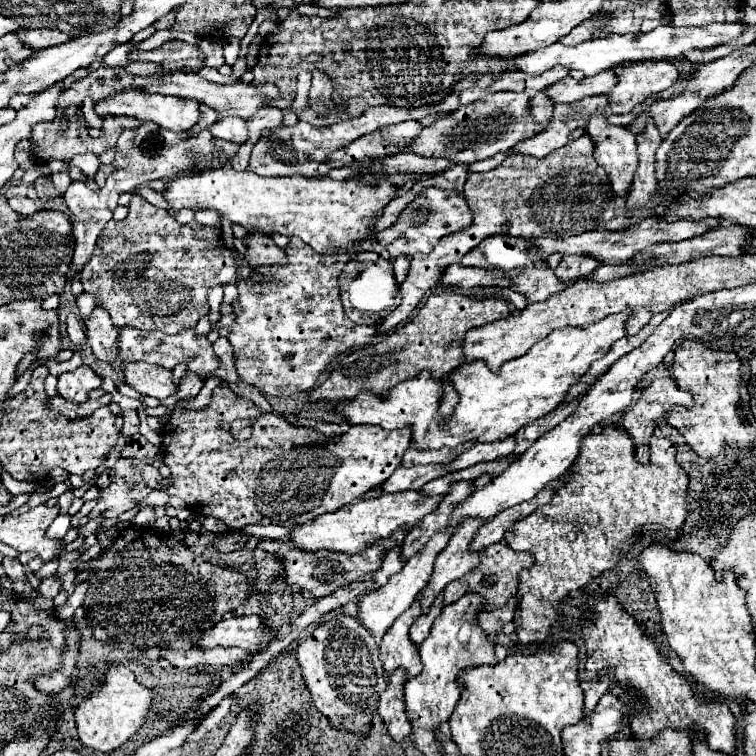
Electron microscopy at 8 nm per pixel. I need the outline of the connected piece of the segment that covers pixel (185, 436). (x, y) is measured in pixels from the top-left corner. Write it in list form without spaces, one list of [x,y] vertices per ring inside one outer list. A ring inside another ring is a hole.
[[[215,387],[211,405],[207,409],[173,409],[163,429],[163,463],[171,469],[171,483],[165,487],[165,493],[179,495],[191,511],[213,515],[225,521],[225,525],[229,527],[303,525],[305,521],[313,521],[323,513],[337,511],[359,499],[367,491],[379,487],[399,467],[401,457],[409,445],[409,427],[387,431],[377,425],[357,425],[351,427],[347,433],[327,441],[323,433],[315,429],[293,425],[277,413],[259,413],[259,409],[249,399],[235,395],[225,387]],[[235,419],[253,419],[251,439],[237,441],[231,437],[229,425]]]

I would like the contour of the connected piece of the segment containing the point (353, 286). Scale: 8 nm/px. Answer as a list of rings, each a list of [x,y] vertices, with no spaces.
[[[385,259],[349,261],[339,275],[339,285],[341,285],[341,299],[345,305],[345,313],[355,323],[377,325],[385,315],[389,315],[399,305],[399,285],[395,281],[391,261]]]

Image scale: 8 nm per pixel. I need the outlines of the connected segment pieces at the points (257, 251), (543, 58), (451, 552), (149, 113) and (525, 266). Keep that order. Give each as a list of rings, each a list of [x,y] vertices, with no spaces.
[[[249,233],[249,237],[243,239],[243,243],[247,243],[245,259],[251,263],[251,267],[273,265],[273,263],[285,265],[285,251],[277,247],[269,235]]]
[[[709,23],[703,27],[671,27],[671,25],[661,25],[649,33],[637,33],[637,35],[609,35],[605,39],[593,39],[579,43],[577,47],[565,47],[561,43],[549,45],[545,49],[537,49],[531,53],[525,53],[515,59],[515,69],[529,73],[529,75],[541,75],[555,65],[563,65],[567,69],[579,69],[585,75],[597,75],[605,69],[615,69],[621,65],[629,65],[633,61],[659,61],[667,57],[679,57],[687,51],[693,49],[711,49],[717,45],[723,45],[731,39],[737,39],[743,33],[745,25],[741,23]]]
[[[477,519],[465,521],[461,529],[457,529],[457,533],[453,535],[453,541],[449,541],[445,551],[441,553],[441,557],[437,557],[435,571],[433,577],[429,579],[429,585],[417,595],[423,613],[429,613],[431,603],[445,589],[447,583],[461,579],[465,573],[477,567],[479,553],[469,553],[469,541],[473,539],[473,533],[477,533],[477,529],[483,523],[485,521],[477,521]]]
[[[139,89],[133,91],[121,91],[115,97],[109,97],[107,101],[101,101],[101,105],[95,105],[97,115],[129,115],[141,121],[153,121],[163,129],[171,129],[171,131],[189,131],[201,115],[199,109],[199,101],[193,99],[183,99],[183,97],[171,97],[171,95],[149,95],[149,93],[141,93]]]
[[[509,235],[489,237],[489,239],[481,241],[481,245],[471,249],[461,259],[461,263],[469,265],[469,267],[481,267],[487,271],[491,271],[491,269],[503,271],[513,281],[513,289],[523,293],[529,299],[529,303],[545,301],[549,295],[559,293],[567,287],[567,285],[561,285],[561,281],[557,281],[553,269],[549,269],[547,263],[541,261],[541,257],[537,257],[537,253],[529,253],[529,245],[525,245],[525,239],[521,239],[521,237],[509,237]]]

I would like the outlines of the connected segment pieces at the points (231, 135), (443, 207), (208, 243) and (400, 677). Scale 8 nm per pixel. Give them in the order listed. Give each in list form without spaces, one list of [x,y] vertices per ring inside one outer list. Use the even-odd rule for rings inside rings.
[[[219,115],[219,121],[213,123],[209,127],[209,131],[211,131],[213,137],[223,139],[223,141],[231,141],[231,143],[237,143],[237,145],[243,145],[249,139],[245,119],[241,119],[241,117],[221,117]]]
[[[431,189],[423,195],[419,195],[415,201],[411,201],[407,205],[407,209],[401,211],[399,219],[377,235],[377,241],[387,249],[391,259],[397,259],[401,253],[407,257],[413,257],[415,253],[429,253],[441,237],[461,231],[461,229],[469,227],[471,223],[473,223],[471,211],[469,211],[467,203],[461,201],[461,195],[443,191],[443,189],[439,189],[439,191]]]
[[[133,195],[129,203],[129,215],[123,221],[109,221],[101,231],[93,257],[81,271],[79,281],[85,293],[95,297],[95,303],[103,307],[115,329],[159,329],[169,335],[177,335],[183,329],[195,327],[201,317],[209,313],[207,293],[215,285],[227,285],[237,281],[237,267],[233,259],[233,247],[227,247],[221,231],[209,225],[201,225],[195,219],[189,223],[175,221],[167,209],[157,209],[141,195]]]
[[[397,669],[389,677],[387,689],[379,697],[379,717],[385,723],[389,735],[397,741],[403,743],[405,737],[411,733],[411,723],[405,717],[405,703],[403,703],[403,681],[405,681],[405,671]]]

